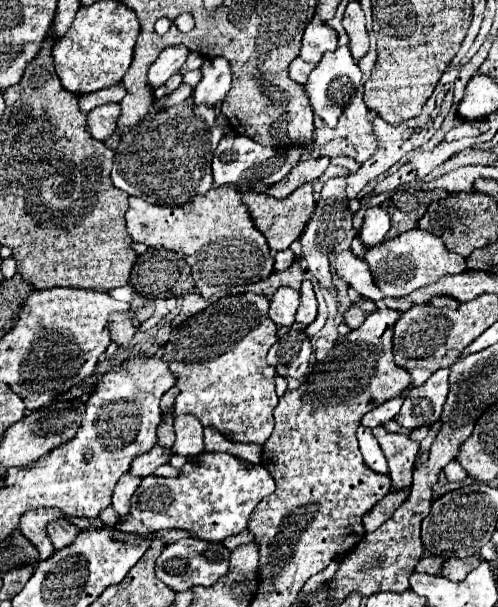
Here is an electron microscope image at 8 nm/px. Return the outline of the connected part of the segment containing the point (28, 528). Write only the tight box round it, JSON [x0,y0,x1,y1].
[20,508,90,562]

